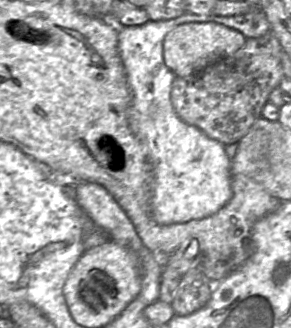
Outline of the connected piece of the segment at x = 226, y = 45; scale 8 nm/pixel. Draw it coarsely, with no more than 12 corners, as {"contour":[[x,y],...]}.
{"contour":[[215,22],[182,24],[164,38],[164,63],[189,77],[245,44]]}

